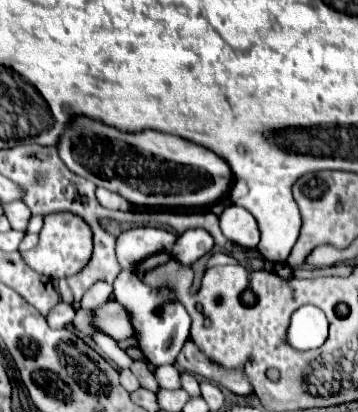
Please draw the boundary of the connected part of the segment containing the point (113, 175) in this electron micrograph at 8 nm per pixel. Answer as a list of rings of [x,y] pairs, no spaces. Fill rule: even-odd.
[[[84,115],[72,117],[60,143],[60,159],[68,169],[96,187],[122,195],[132,205],[144,207],[202,207],[220,201],[232,183],[228,163],[192,141],[160,131],[116,131]]]

